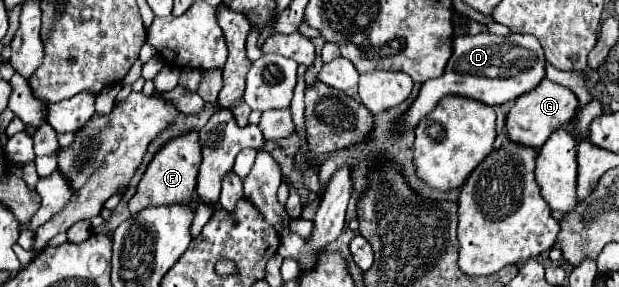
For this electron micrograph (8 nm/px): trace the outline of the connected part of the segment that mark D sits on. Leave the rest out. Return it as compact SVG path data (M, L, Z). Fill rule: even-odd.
M510 33L506 37L502 35L464 35L454 39L454 53L446 65L446 71L442 77L430 79L422 83L418 99L412 103L412 107L402 117L402 125L406 129L414 129L418 121L438 105L438 101L446 95L462 95L476 101L482 101L486 105L502 105L506 101L518 99L520 95L528 93L546 75L546 59L544 51L534 35L520 35Z

